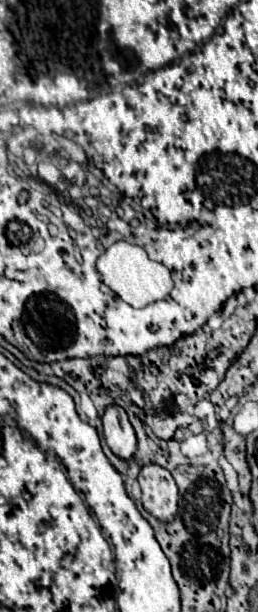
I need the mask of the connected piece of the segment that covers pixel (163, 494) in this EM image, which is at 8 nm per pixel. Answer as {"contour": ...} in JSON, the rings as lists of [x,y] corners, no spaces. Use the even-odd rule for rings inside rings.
{"contour":[[[149,464],[141,468],[139,484],[143,490],[143,496],[141,496],[143,508],[161,522],[173,520],[173,516],[177,514],[177,502],[179,502],[177,484],[173,476],[165,468],[157,464]]]}

